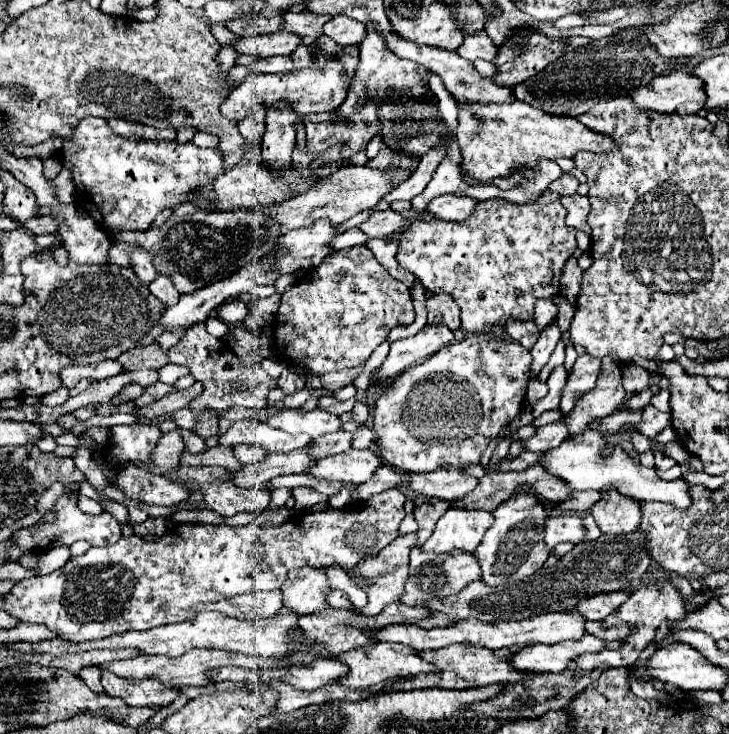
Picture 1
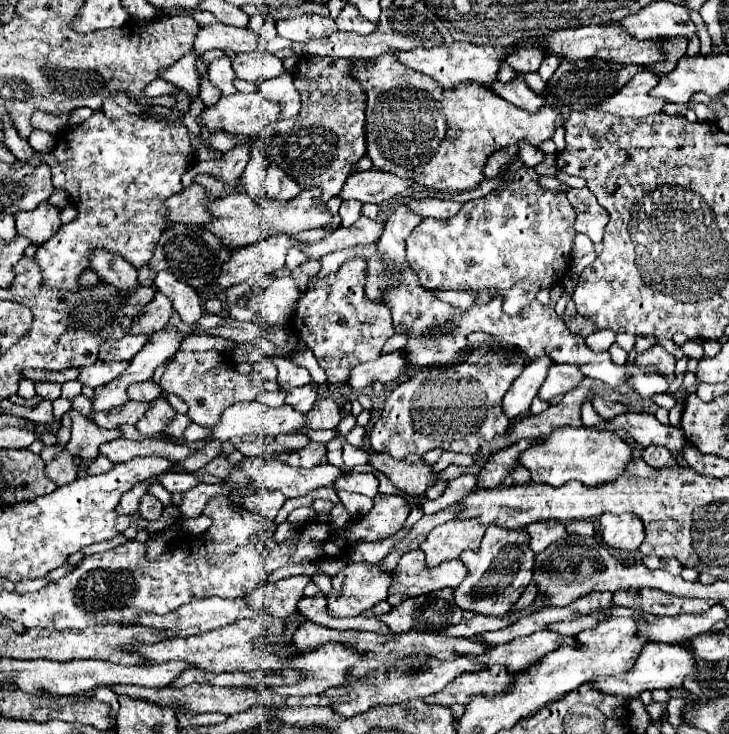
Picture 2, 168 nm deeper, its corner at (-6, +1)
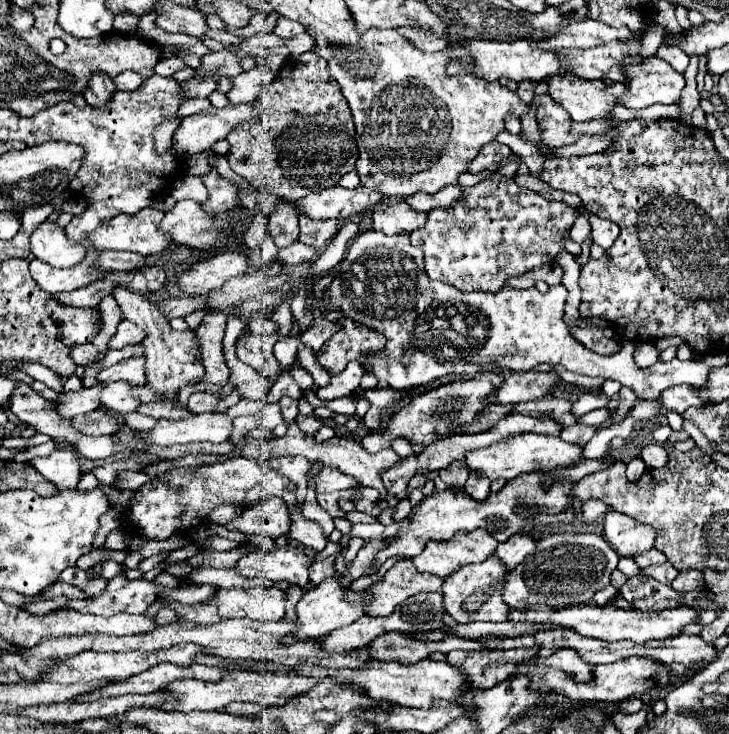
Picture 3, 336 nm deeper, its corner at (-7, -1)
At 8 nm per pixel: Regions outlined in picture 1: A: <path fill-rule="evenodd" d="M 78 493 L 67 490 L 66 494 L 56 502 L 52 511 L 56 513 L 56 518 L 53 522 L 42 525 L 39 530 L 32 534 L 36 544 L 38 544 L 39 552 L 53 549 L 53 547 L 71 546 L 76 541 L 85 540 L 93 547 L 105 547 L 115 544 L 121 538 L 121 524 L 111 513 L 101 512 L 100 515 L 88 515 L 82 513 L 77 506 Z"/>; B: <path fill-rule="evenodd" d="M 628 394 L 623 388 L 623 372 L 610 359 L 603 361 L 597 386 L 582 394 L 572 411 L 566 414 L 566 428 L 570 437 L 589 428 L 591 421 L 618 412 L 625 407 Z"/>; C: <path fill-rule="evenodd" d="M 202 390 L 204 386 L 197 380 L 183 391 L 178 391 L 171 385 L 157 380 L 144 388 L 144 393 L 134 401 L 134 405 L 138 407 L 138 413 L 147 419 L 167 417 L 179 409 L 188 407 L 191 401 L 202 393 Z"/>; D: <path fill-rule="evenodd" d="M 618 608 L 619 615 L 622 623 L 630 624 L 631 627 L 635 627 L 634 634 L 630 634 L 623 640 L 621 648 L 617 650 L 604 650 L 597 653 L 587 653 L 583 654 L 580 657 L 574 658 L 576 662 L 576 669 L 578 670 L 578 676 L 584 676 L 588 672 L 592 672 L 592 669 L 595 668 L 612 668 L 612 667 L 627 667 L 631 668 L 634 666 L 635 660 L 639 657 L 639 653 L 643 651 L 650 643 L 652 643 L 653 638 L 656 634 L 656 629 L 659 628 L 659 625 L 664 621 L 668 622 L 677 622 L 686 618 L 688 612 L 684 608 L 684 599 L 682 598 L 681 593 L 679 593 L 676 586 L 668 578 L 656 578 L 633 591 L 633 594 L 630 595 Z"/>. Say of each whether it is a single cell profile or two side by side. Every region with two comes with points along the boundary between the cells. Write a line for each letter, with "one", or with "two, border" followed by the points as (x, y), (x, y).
A: one
B: one
C: two, border (175, 389), (158, 400), (138, 408)
D: one

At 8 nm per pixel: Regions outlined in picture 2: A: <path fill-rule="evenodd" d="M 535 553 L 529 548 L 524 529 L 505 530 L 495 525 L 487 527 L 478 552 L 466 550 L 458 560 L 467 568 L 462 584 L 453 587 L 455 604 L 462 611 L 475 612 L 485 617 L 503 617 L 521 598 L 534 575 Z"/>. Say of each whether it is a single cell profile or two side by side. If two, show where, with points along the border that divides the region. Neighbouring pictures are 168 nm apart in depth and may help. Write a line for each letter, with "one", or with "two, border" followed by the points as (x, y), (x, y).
A: one

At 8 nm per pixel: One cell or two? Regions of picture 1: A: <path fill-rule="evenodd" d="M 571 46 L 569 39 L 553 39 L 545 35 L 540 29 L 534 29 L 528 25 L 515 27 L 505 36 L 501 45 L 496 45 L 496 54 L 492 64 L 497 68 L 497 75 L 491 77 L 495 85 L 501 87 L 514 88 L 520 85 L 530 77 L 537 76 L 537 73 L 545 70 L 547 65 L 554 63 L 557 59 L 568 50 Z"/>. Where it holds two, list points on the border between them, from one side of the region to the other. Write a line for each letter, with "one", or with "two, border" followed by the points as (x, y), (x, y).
A: one

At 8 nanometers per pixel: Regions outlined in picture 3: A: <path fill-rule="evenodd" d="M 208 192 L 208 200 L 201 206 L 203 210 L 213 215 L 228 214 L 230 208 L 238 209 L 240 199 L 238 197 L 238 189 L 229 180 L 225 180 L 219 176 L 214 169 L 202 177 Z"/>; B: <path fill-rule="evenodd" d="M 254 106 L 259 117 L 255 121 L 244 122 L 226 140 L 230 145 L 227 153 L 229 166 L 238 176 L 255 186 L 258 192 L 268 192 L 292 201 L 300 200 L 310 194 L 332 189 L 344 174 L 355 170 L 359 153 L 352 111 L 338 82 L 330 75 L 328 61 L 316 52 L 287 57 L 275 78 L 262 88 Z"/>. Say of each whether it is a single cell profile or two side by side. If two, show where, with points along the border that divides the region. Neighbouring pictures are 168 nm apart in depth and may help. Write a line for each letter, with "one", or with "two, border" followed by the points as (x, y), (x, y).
A: one
B: one

